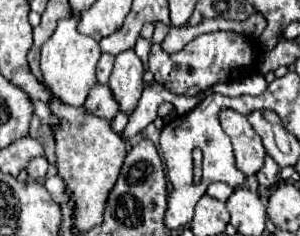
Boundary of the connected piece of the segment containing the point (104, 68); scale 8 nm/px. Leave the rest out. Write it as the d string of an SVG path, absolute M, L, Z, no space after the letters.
M101 54L99 64L97 64L97 82L99 84L107 84L109 82L109 74L113 70L113 62L115 62L113 54Z

